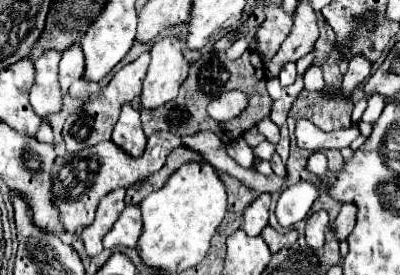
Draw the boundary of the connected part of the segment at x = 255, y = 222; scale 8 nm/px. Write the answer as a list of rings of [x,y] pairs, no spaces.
[[[263,193],[263,195],[259,195],[259,197],[245,209],[241,229],[243,229],[249,237],[259,235],[259,231],[267,225],[267,219],[269,219],[269,203],[271,203],[271,195],[269,195],[269,193]]]

